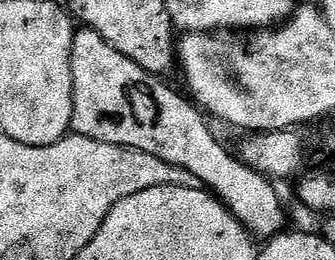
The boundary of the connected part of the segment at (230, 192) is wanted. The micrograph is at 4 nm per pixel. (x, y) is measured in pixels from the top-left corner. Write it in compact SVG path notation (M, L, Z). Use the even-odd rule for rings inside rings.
M89 27L75 33L75 45L71 51L71 73L73 74L73 118L71 132L76 136L93 138L106 144L122 144L125 148L145 150L170 164L189 170L199 179L200 185L221 201L237 217L252 237L270 238L284 231L283 204L275 193L270 179L261 172L254 172L244 164L238 155L227 152L221 141L215 140L211 133L208 117L182 91L174 92L160 77L151 75L137 62L121 54L101 34Z

